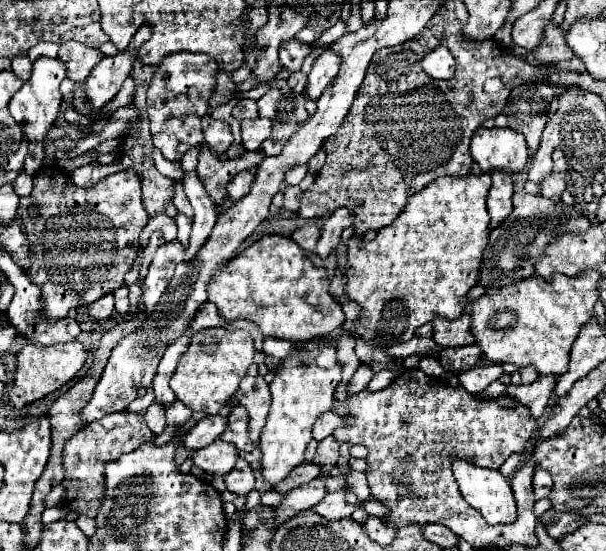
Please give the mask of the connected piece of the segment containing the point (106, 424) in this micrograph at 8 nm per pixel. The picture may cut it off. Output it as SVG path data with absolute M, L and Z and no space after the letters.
M118 411L114 415L106 415L94 423L82 427L66 445L64 445L64 469L66 477L62 479L62 487L66 489L64 505L70 513L96 517L102 495L104 495L104 463L110 459L118 459L124 453L134 451L140 443L150 441L154 433L146 427L142 415L134 415L128 411Z

